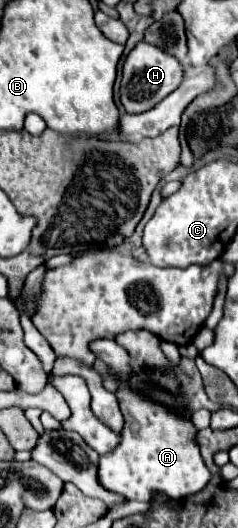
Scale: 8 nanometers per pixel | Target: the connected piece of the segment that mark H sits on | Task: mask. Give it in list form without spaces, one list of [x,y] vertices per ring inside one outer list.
[[[140,41],[126,57],[122,67],[122,81],[120,81],[120,101],[128,113],[144,113],[158,105],[166,95],[170,95],[182,83],[182,65],[176,57],[168,55],[166,51]]]

